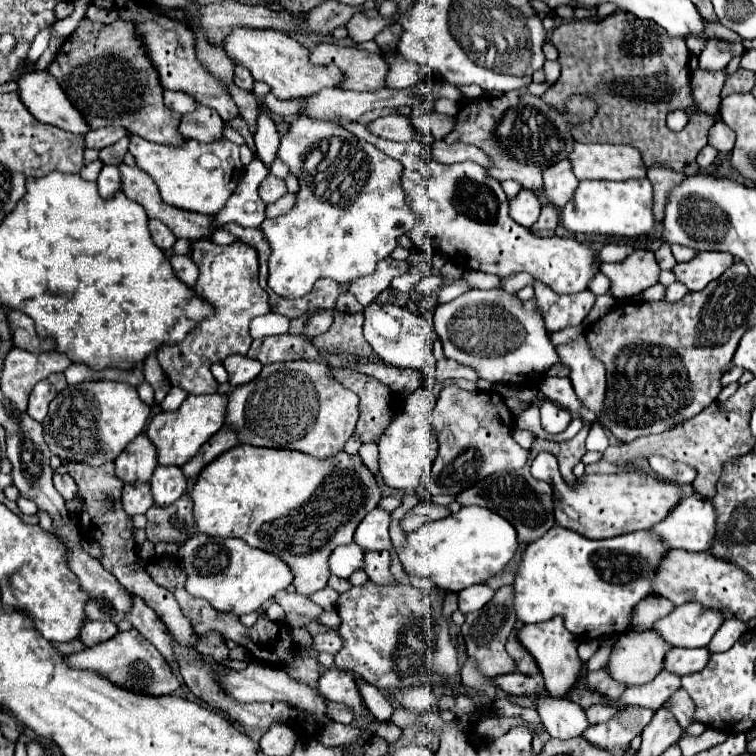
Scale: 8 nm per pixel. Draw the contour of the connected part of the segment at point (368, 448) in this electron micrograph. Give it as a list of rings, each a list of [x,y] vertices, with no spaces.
[[[365,443],[365,445],[361,445],[359,455],[365,459],[365,463],[369,465],[369,469],[371,469],[373,476],[377,477],[379,471],[377,443]]]

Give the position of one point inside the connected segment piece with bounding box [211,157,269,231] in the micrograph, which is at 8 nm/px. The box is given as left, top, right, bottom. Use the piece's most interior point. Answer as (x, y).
(245, 208)

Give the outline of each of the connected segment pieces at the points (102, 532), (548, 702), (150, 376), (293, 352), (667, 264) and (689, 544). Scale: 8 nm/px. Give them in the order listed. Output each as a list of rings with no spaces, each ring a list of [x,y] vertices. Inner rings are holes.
[[[65,463],[69,469],[69,475],[75,479],[75,483],[79,485],[77,497],[81,497],[85,501],[83,511],[79,515],[79,525],[83,527],[85,533],[89,533],[91,539],[99,541],[99,545],[103,547],[103,559],[101,565],[113,573],[117,577],[117,581],[131,593],[139,595],[141,599],[145,599],[145,603],[163,619],[163,623],[169,627],[169,631],[177,637],[179,643],[187,645],[187,647],[195,647],[197,641],[197,633],[193,631],[191,623],[183,617],[173,593],[169,593],[167,589],[163,589],[161,585],[153,583],[153,579],[137,565],[137,553],[135,549],[135,541],[131,537],[131,517],[123,511],[121,507],[121,491],[123,491],[123,481],[117,479],[115,475],[115,467],[113,463],[105,463],[103,467],[89,467],[89,465],[81,465],[81,463]]]
[[[539,699],[537,711],[549,735],[555,739],[579,737],[589,727],[585,711],[567,699]]]
[[[151,353],[149,357],[145,357],[145,361],[141,363],[141,367],[143,367],[145,381],[155,389],[155,401],[157,401],[157,403],[161,403],[161,401],[163,401],[163,397],[167,395],[167,391],[171,389],[171,385],[169,385],[169,381],[165,379],[165,375],[163,375],[163,371],[161,371],[159,363],[157,363],[155,353]]]
[[[291,333],[253,339],[247,355],[251,359],[255,357],[263,365],[295,359],[319,359],[311,339],[307,339],[305,335],[291,335]]]
[[[661,243],[661,247],[655,251],[655,259],[661,269],[673,269],[677,263],[671,249],[669,249],[669,243]]]
[[[691,493],[683,497],[677,507],[669,511],[669,515],[649,529],[653,535],[661,539],[667,549],[685,549],[685,551],[707,551],[715,537],[715,509],[707,497],[699,493]]]

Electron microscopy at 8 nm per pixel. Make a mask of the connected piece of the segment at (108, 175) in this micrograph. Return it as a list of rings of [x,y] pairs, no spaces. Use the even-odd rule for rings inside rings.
[[[105,165],[97,177],[97,185],[99,185],[99,195],[105,199],[117,193],[121,189],[121,175],[117,165]]]

